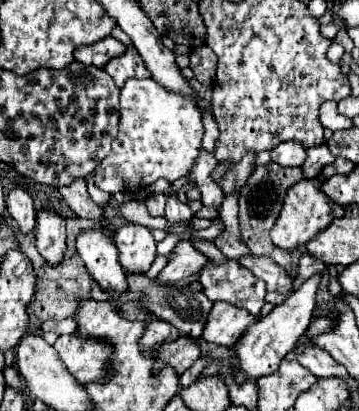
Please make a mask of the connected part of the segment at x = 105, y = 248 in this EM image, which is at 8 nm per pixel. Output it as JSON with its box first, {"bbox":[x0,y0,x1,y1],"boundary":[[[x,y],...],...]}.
{"bbox":[75,228,125,294],"boundary":[[[101,228],[83,230],[77,236],[75,246],[87,266],[87,272],[95,282],[99,282],[101,288],[111,294],[125,292],[125,270],[117,260],[117,246]]]}

